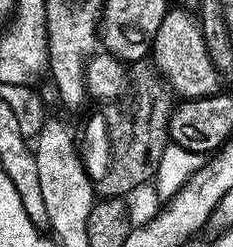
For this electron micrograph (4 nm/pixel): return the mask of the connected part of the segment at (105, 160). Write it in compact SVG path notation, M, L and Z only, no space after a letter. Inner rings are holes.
M147 64L133 74L133 89L118 102L108 102L87 122L87 131L81 134L81 157L83 167L95 186L95 193L103 200L121 200L140 187L154 182L161 168L161 156L165 156L171 142L169 120L177 105L176 95L163 81L154 65Z

